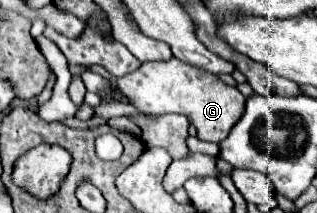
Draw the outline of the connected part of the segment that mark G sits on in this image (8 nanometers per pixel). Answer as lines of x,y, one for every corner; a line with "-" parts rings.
177,58
165,62
147,62
141,64
135,72
117,80
117,86
125,96
129,96
131,104
149,114
183,114
197,128
199,140
221,142
227,138
231,128
239,122
245,108
245,96
235,88
225,84
215,74
207,74
195,66
183,64

